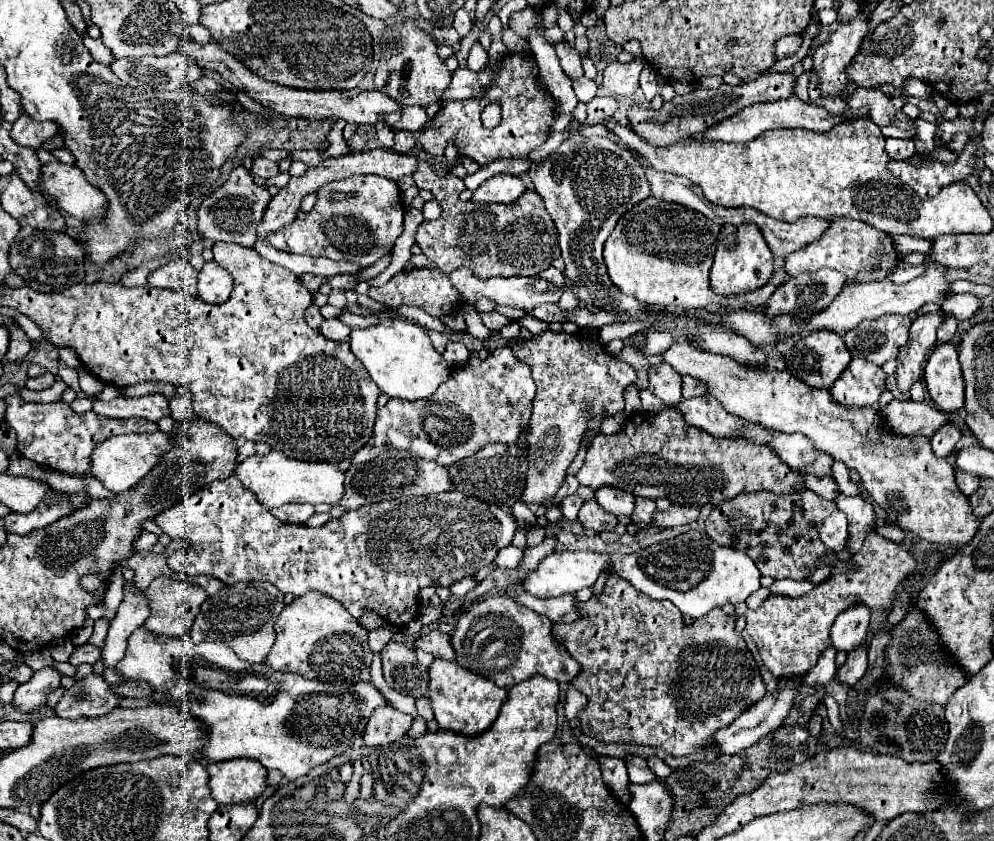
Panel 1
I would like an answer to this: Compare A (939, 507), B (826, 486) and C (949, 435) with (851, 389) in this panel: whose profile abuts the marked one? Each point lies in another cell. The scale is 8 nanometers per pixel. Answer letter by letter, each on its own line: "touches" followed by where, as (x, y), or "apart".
A: touches (847, 407)
B: apart
C: apart

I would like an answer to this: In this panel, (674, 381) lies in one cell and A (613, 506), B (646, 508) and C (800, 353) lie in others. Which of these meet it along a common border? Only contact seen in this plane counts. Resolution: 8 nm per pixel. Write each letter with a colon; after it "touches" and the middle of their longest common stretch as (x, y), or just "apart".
A: apart
B: apart
C: apart

